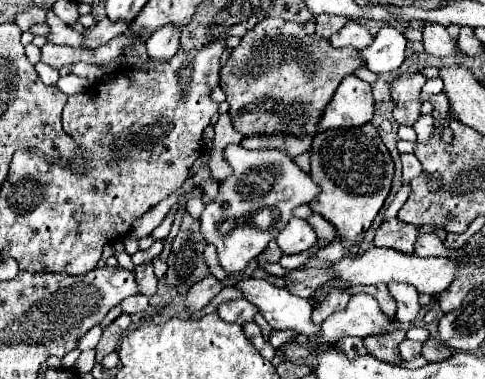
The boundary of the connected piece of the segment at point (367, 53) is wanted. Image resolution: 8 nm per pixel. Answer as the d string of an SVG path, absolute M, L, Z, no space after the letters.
M382 26L376 34L372 46L360 52L360 58L364 60L364 66L376 74L392 72L404 62L404 48L406 38L402 30L394 26Z

